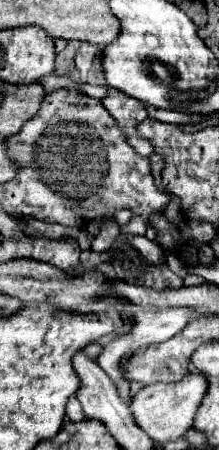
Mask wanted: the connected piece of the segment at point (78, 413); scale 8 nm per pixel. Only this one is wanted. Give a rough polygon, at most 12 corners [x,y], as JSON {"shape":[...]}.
{"shape":[[76,396],[66,404],[66,416],[72,422],[84,418]]}

